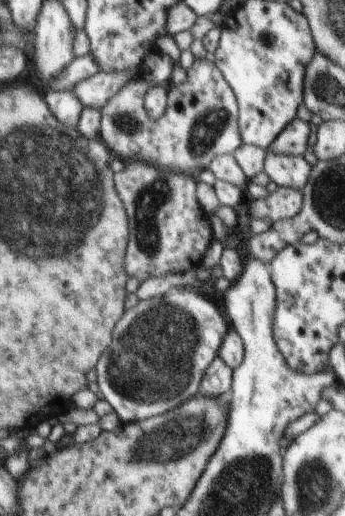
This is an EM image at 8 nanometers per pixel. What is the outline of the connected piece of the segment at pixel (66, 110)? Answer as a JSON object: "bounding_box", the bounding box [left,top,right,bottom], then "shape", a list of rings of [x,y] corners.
{"bounding_box":[43,90,84,127],"shape":[[[45,90],[43,91],[43,97],[54,117],[62,125],[77,127],[84,107],[78,97],[72,93],[72,90]]]}

